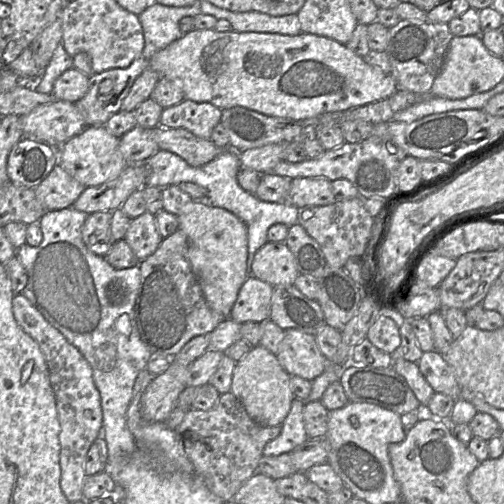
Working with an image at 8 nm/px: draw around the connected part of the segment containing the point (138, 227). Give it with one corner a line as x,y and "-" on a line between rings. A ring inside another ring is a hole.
146,211
131,219
123,238
139,261
152,255
160,245
162,237
158,232
155,215

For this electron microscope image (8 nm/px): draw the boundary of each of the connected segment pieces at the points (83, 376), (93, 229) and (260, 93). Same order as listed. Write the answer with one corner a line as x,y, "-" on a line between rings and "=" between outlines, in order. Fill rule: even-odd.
21,293
15,294
12,299
12,312
18,325
37,342
44,355
60,423
60,486
70,503
80,501
83,499
86,479
86,455
93,442
102,434
101,399
93,380
92,368
79,350
50,325
=
100,211
88,215
82,227
82,238
86,247
96,255
104,257
114,240
110,232
112,212
=
194,29
156,52
148,63
160,78
175,82
188,100
211,103
220,109
240,106
293,120
350,110
398,91
391,74
367,64
346,45
303,32
281,35

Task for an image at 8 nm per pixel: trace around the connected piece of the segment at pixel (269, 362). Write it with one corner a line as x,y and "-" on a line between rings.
262,346
252,347
240,361
236,362
231,392
243,404
252,420
267,427
283,424
295,398
290,375
281,366
276,355

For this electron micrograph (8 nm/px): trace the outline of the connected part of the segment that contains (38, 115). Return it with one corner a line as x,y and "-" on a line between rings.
61,100
37,106
30,113
21,116
21,124
24,137
54,148
60,148
87,127
76,104

